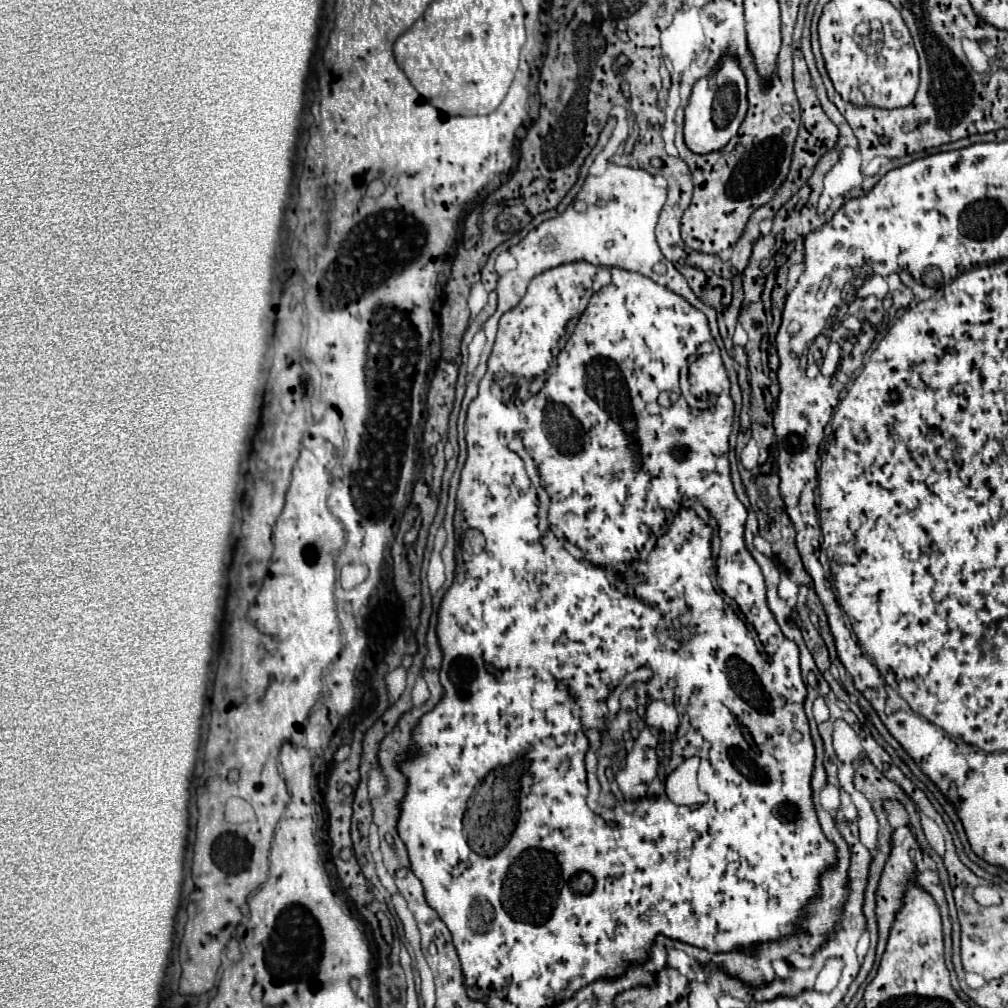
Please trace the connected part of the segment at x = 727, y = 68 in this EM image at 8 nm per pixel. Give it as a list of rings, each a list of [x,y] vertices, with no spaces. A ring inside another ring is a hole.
[[[726,56],[720,66],[708,76],[694,84],[690,102],[686,106],[684,118],[684,142],[694,154],[708,154],[724,148],[730,138],[736,136],[748,110],[746,100],[746,78],[736,62],[736,58]]]

